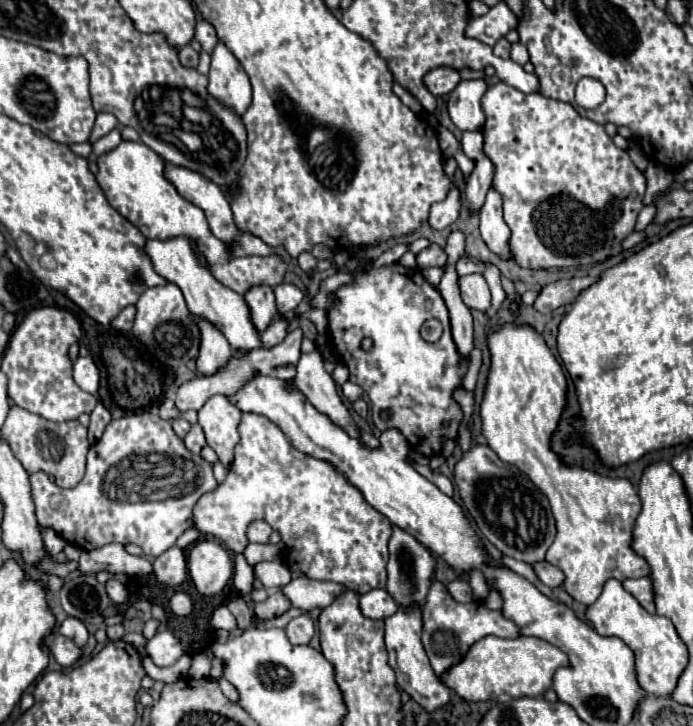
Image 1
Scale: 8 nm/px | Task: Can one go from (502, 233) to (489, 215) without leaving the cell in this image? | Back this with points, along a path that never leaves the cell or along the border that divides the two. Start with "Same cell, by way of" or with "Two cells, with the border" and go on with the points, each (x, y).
Same cell, by way of (495, 224)

